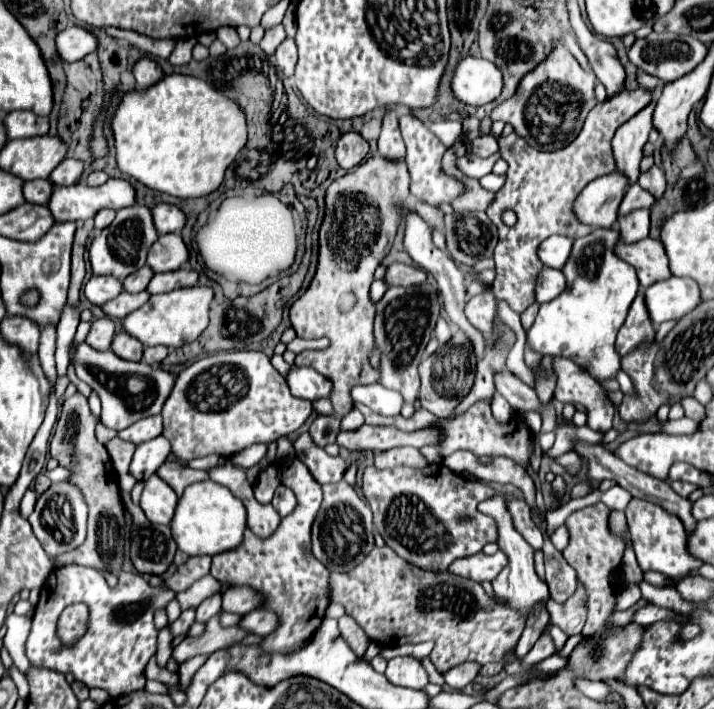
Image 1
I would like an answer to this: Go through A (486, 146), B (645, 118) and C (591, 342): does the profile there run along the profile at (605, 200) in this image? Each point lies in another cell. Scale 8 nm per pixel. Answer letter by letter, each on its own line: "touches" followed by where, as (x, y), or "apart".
A: apart
B: touches (623, 176)
C: touches (603, 227)

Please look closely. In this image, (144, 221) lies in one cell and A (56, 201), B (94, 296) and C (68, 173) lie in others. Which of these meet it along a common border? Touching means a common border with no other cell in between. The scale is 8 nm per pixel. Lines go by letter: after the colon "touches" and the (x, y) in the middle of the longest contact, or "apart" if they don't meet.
A: touches (126, 206)
B: touches (108, 275)
C: apart

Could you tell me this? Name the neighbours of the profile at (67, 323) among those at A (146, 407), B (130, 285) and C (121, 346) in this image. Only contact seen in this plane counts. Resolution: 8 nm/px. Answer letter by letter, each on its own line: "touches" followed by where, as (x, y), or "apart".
A: touches (68, 350)
B: apart
C: apart

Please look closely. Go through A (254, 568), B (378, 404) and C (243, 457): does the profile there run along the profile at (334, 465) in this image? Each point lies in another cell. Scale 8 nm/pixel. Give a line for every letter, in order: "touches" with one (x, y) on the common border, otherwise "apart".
A: touches (308, 469)
B: apart
C: apart

